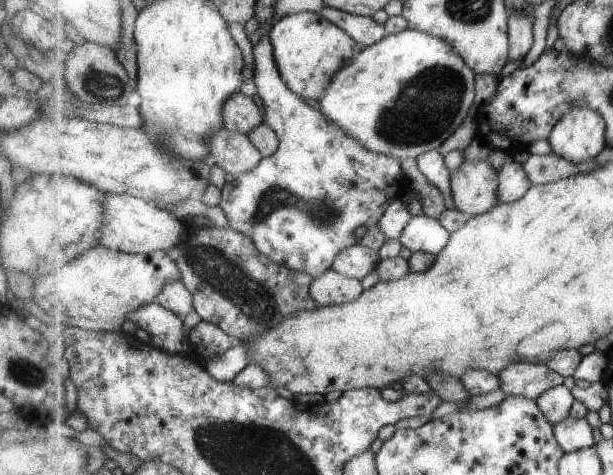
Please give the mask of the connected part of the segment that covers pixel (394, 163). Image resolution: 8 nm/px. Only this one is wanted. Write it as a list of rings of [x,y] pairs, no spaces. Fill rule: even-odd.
[[[270,29],[264,30],[264,33],[258,38],[258,41],[253,46],[253,81],[258,86],[258,96],[262,99],[264,105],[264,122],[267,123],[273,130],[275,130],[277,137],[280,140],[280,147],[276,154],[264,157],[263,160],[249,172],[237,177],[234,181],[224,186],[221,192],[221,199],[219,207],[225,212],[228,219],[229,226],[233,230],[246,234],[251,237],[257,245],[257,248],[266,254],[273,262],[281,266],[288,266],[290,269],[301,271],[311,276],[323,276],[329,269],[332,268],[333,262],[337,256],[345,249],[353,245],[365,245],[371,247],[373,250],[379,251],[385,244],[385,233],[380,229],[380,220],[384,216],[385,211],[389,208],[394,200],[401,198],[403,191],[405,191],[405,174],[402,162],[391,155],[379,154],[377,151],[369,150],[362,142],[356,138],[348,135],[339,125],[330,121],[322,110],[309,106],[305,99],[298,95],[294,90],[289,88],[289,85],[281,76],[280,68],[277,66],[274,55],[274,46],[272,38],[270,37]]]

